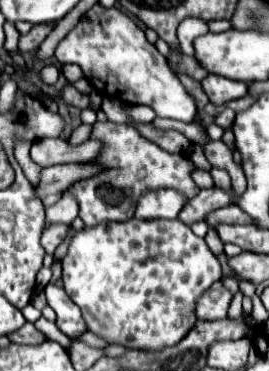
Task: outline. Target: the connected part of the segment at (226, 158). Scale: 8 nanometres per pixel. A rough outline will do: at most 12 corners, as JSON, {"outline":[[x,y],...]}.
{"outline":[[223,142],[203,146],[211,166],[225,168],[239,194],[245,190],[243,168]]}

